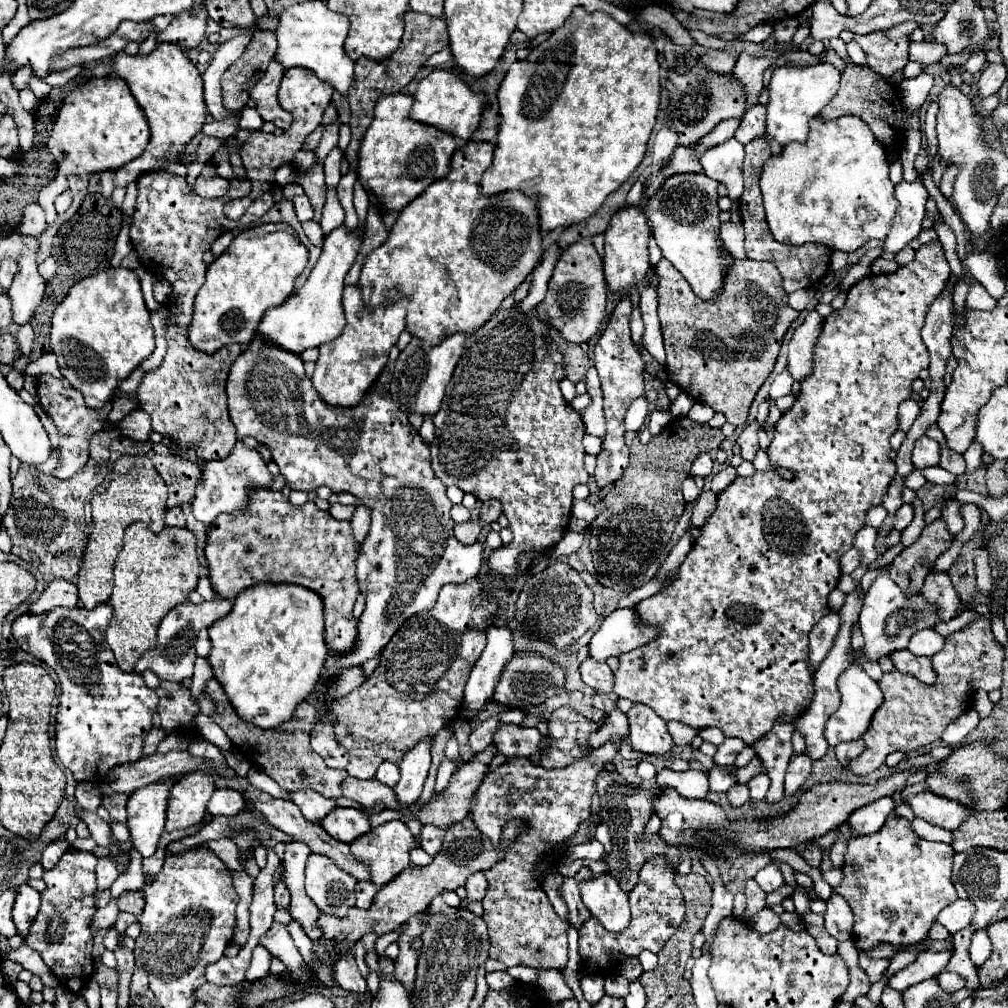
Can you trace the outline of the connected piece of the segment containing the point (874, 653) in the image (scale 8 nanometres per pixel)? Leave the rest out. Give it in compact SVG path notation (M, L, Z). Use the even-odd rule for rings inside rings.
M881 574L873 586L869 588L869 592L865 594L865 604L863 604L863 612L859 616L859 626L865 638L865 654L871 660L879 660L885 654L891 654L895 650L903 650L907 648L907 642L911 640L911 636L917 630L923 628L933 628L935 624L939 624L939 612L935 612L935 606L931 602L927 602L923 598L923 594L915 594L915 596L907 596L901 592L901 588L891 582L889 574ZM905 610L913 610L917 618L913 618L913 624L909 626L903 612Z

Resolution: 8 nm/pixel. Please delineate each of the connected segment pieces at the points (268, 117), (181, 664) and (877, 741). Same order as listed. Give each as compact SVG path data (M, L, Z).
M273 62L267 68L267 74L251 88L251 100L255 102L255 108L263 122L275 122L279 128L287 128L291 124L291 114L283 112L277 104L277 90L283 76L283 68L279 68L279 62Z
M217 598L213 602L203 602L203 604L179 604L175 606L159 624L157 630L157 644L155 648L143 652L143 656L139 658L135 672L143 674L143 670L151 670L155 672L161 680L169 680L169 682L181 682L185 678L193 676L193 662L195 662L195 638L199 634L201 628L211 626L213 622L217 622L219 618L227 616L227 612L231 610L233 602L227 602L223 598Z
M985 614L985 616L979 616L973 622L969 622L959 632L953 632L953 634L949 634L945 638L943 650L937 652L931 658L933 670L937 674L935 684L931 684L931 686L923 684L917 678L913 678L909 674L903 674L903 672L897 672L897 670L885 672L881 676L881 680L877 680L877 684L879 684L879 688L883 692L883 704L875 710L875 714L871 718L871 724L869 724L869 730L863 734L865 752L859 758L851 760L849 768L845 768L845 770L853 772L853 774L869 774L869 772L877 770L885 762L885 758L891 752L895 752L895 750L909 754L913 750L925 748L925 746L933 744L935 740L939 740L941 734L943 734L943 730L955 718L959 718L963 714L963 710L969 710L973 706L973 690L995 690L995 688L1001 688L1003 658L1005 658L1003 646L993 638L993 632L991 632L991 614Z

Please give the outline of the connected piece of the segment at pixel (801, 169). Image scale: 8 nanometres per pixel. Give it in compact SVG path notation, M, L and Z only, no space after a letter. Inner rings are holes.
M851 114L839 116L829 122L813 118L805 144L791 142L783 146L779 156L771 156L763 164L759 186L773 238L791 246L819 242L831 250L841 250L841 218L851 218L851 228L863 230L863 234L871 234L871 238L883 240L889 232L895 208L899 206L893 192L895 184L889 180L889 160L885 148L877 142L869 126Z

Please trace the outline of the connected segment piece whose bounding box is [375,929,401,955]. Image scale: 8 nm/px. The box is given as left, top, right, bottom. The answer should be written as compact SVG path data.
M399 929L397 931L393 931L379 936L376 941L376 947L375 947L377 953L380 955L383 955L385 953L387 946L397 941L397 939L400 936L400 933L401 933L401 930Z

